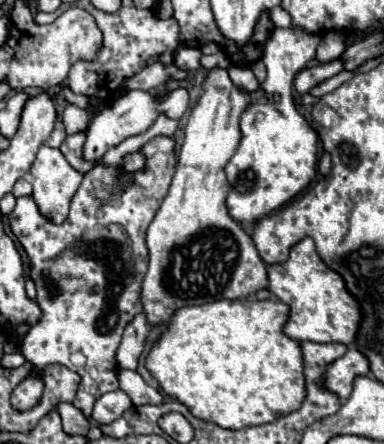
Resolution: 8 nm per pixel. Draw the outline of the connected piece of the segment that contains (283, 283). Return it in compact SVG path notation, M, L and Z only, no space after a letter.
M311 237L301 239L291 247L289 259L285 263L267 265L267 291L289 305L289 319L283 325L283 333L295 341L315 341L331 343L339 341L351 345L361 321L359 303L343 287L341 275L331 271L315 251Z

